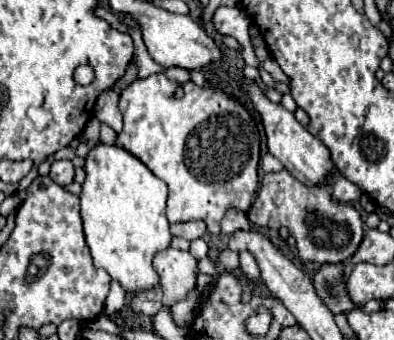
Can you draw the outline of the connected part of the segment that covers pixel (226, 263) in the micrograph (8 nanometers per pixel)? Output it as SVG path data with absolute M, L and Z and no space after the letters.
M222 250L218 254L218 260L216 260L216 266L222 270L222 272L234 272L238 270L238 252L232 252L232 250Z

